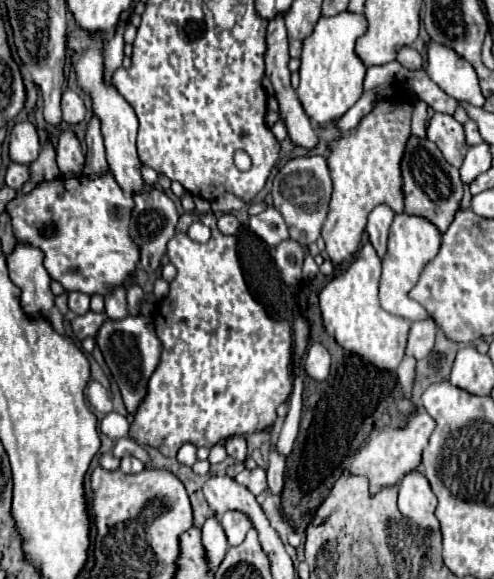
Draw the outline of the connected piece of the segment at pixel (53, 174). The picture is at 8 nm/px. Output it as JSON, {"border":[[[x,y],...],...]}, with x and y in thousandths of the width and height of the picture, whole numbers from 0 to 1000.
{"border":[[[93,244],[93,250],[81,261],[81,271],[61,285],[61,316],[53,316],[53,323],[45,323],[45,333],[57,337],[69,323],[77,323],[85,313],[109,313],[117,306],[117,285],[113,285],[113,264],[101,244]]]}

